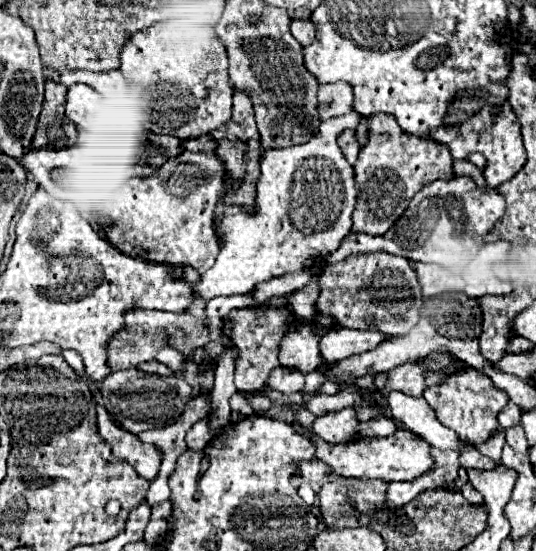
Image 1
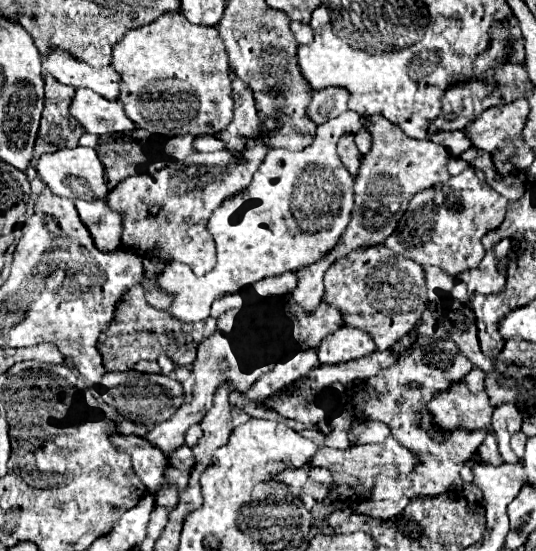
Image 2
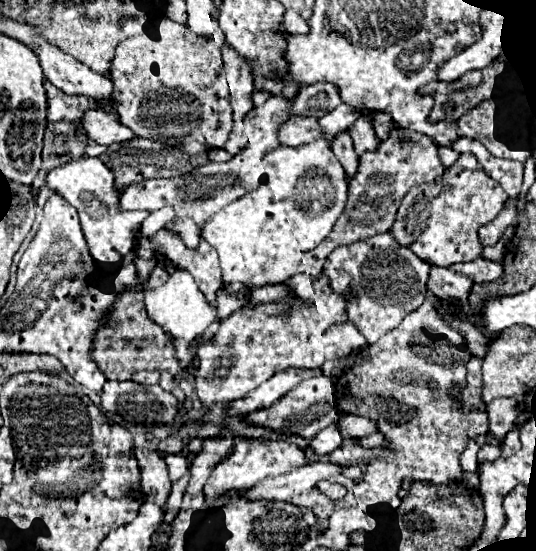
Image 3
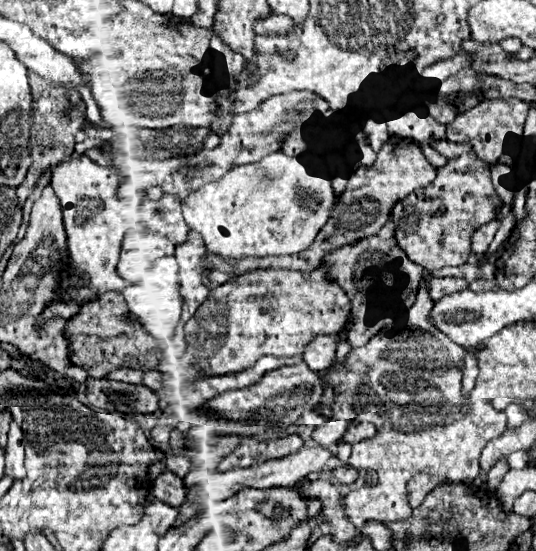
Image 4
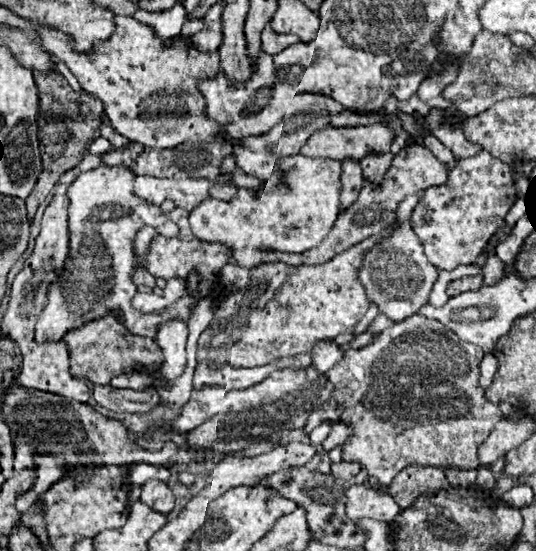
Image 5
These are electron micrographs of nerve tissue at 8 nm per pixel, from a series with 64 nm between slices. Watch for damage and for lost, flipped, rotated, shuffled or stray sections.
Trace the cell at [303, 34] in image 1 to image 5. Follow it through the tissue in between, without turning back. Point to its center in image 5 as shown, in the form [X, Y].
[273, 43]

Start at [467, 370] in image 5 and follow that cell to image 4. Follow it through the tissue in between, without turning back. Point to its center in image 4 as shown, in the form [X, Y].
[403, 392]

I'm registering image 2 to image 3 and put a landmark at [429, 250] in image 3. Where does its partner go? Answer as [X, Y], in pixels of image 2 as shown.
[432, 260]

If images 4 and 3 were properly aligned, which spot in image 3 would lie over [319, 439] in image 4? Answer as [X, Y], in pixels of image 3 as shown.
[311, 455]

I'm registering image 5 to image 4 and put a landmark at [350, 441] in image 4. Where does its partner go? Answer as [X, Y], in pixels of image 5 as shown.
[341, 437]

